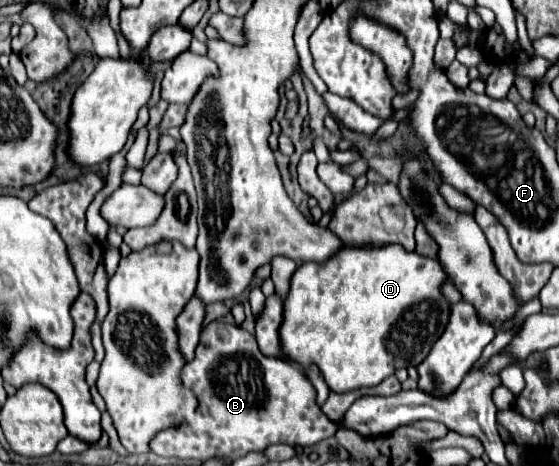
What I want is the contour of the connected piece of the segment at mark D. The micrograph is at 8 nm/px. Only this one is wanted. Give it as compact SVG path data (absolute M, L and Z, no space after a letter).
M402 245L374 247L374 251L362 251L362 247L342 247L334 259L326 263L302 263L296 267L290 283L290 293L284 301L284 323L280 327L282 349L288 359L300 367L316 363L324 375L324 381L332 391L344 393L360 387L374 387L382 379L394 375L398 369L414 365L418 367L438 341L450 319L450 301L442 295L446 273L432 257L406 251Z

